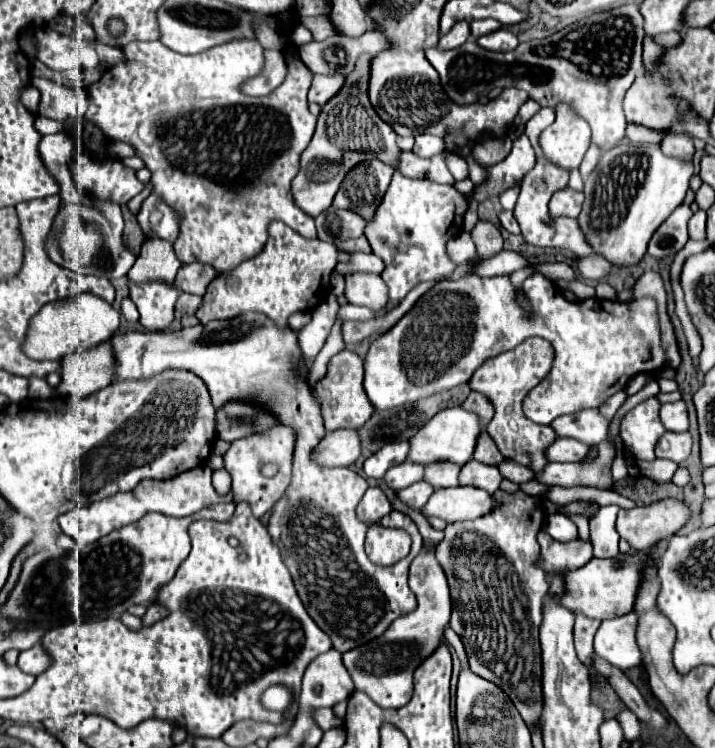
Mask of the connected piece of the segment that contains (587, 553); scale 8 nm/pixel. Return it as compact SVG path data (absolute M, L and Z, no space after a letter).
M539 532L539 560L537 566L549 574L549 570L577 570L591 560L591 544L577 540L577 542L557 542L549 538L549 534Z

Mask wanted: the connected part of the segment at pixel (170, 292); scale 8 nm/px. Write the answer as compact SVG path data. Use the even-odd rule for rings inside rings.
M129 282L129 296L133 298L141 318L141 326L145 332L161 332L173 322L175 300L179 290L165 282L147 282L133 284Z

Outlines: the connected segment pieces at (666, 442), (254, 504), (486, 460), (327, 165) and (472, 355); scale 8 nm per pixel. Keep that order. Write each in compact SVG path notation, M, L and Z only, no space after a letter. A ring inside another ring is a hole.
M665 432L659 442L655 456L667 458L673 462L683 462L691 452L691 434L689 432Z
M273 426L273 430L265 430L265 434L251 434L249 438L239 438L237 442L233 442L231 448L223 454L225 470L233 478L233 504L247 502L255 518L261 518L265 512L269 512L291 482L293 444L295 444L295 434L291 428L285 426ZM263 462L275 462L279 466L273 478L261 476L259 466Z
M485 430L481 432L481 438L477 440L477 450L473 452L473 458L477 462L483 462L483 464L499 464L503 460L503 456L497 450L493 438Z
M361 56L355 70L345 78L341 92L329 100L317 120L317 130L301 154L299 174L291 182L291 194L295 204L315 218L323 210L329 208L333 196L345 178L345 174L361 160L379 158L387 164L397 166L399 162L399 148L395 144L397 134L389 128L381 118L377 118L369 98L367 98L367 84L369 84L369 62L373 56Z
M543 274L529 276L523 282L521 292L529 302L531 312L525 312L521 308L517 300L517 290L513 288L509 276L467 276L457 282L443 280L435 284L391 330L371 342L365 356L365 392L373 406L381 412L387 408L401 406L409 402L409 398L425 398L429 396L429 392L443 392L465 384L475 372L475 368L481 366L487 358L515 348L529 336L553 340L555 350L549 376L545 376L541 384L533 388L523 402L525 416L537 424L551 424L557 416L573 414L585 408L597 408L609 396L623 390L631 376L639 372L655 372L665 364L665 352L659 340L655 300L643 298L635 302L609 302L591 298L581 302L569 302L561 294L561 290Z

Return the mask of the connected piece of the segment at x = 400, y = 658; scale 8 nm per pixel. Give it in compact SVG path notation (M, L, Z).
M423 548L421 554L411 562L409 586L417 596L417 610L397 618L385 634L365 646L357 646L343 654L343 664L351 674L355 688L365 692L381 708L399 708L411 700L413 694L413 672L415 668L435 652L443 640L443 630L451 616L451 598L447 578L435 560L435 548Z

